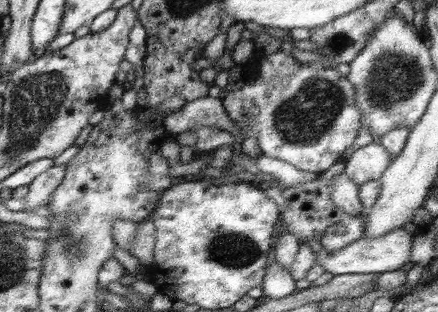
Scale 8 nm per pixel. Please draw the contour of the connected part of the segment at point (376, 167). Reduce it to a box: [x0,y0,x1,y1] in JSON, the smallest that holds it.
[345,143,394,185]

